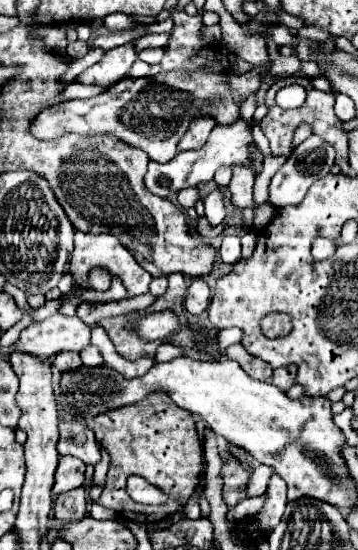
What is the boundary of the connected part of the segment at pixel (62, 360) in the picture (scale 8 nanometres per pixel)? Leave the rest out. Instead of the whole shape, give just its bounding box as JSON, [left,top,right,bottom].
[52,352,82,372]

